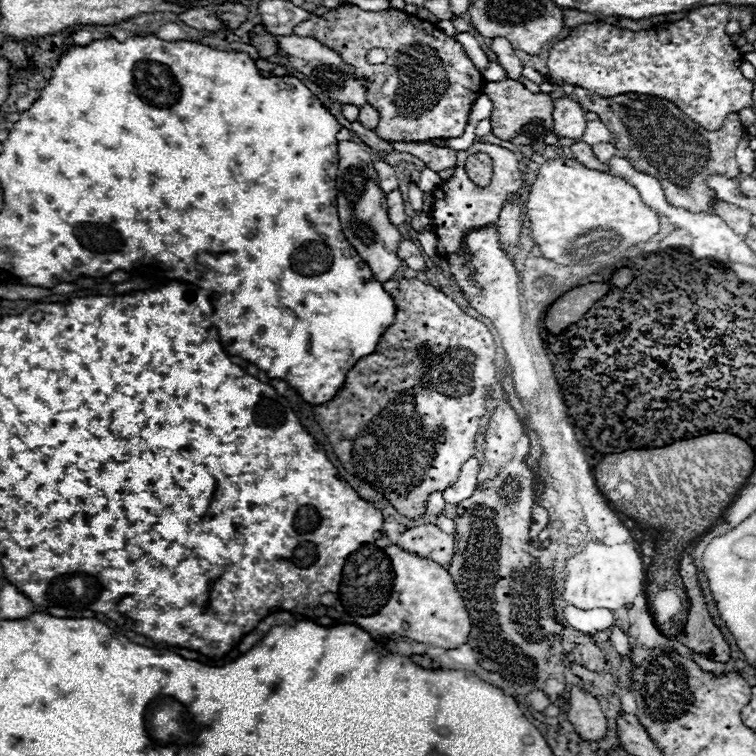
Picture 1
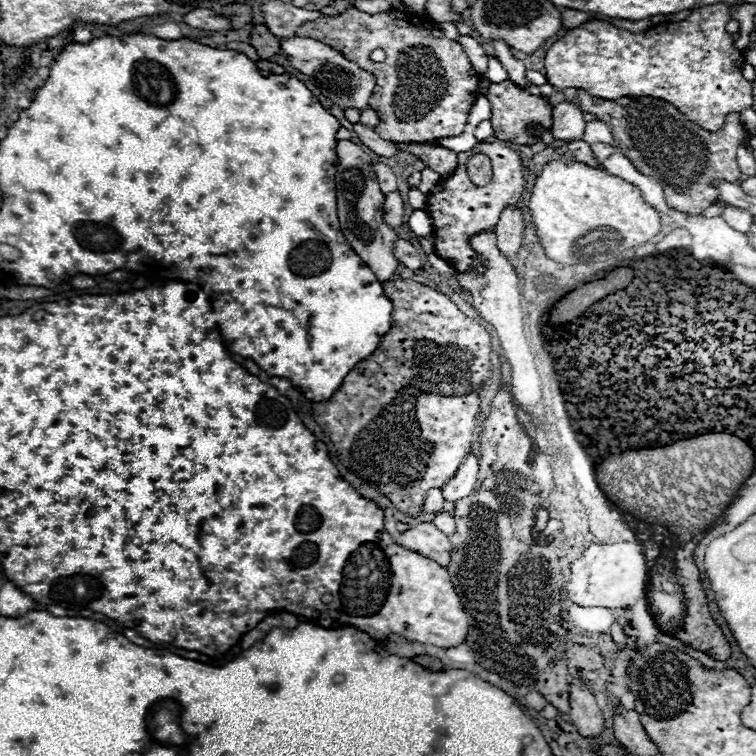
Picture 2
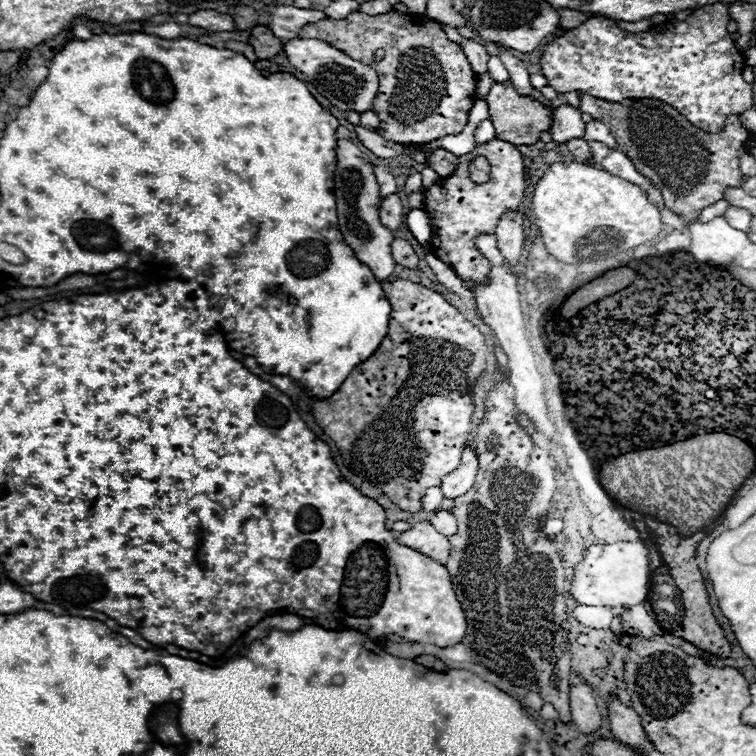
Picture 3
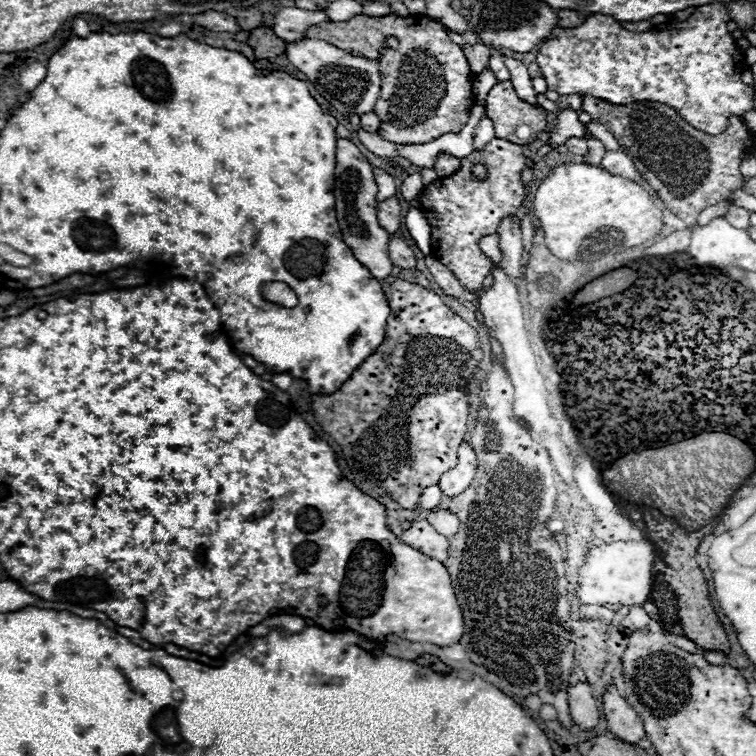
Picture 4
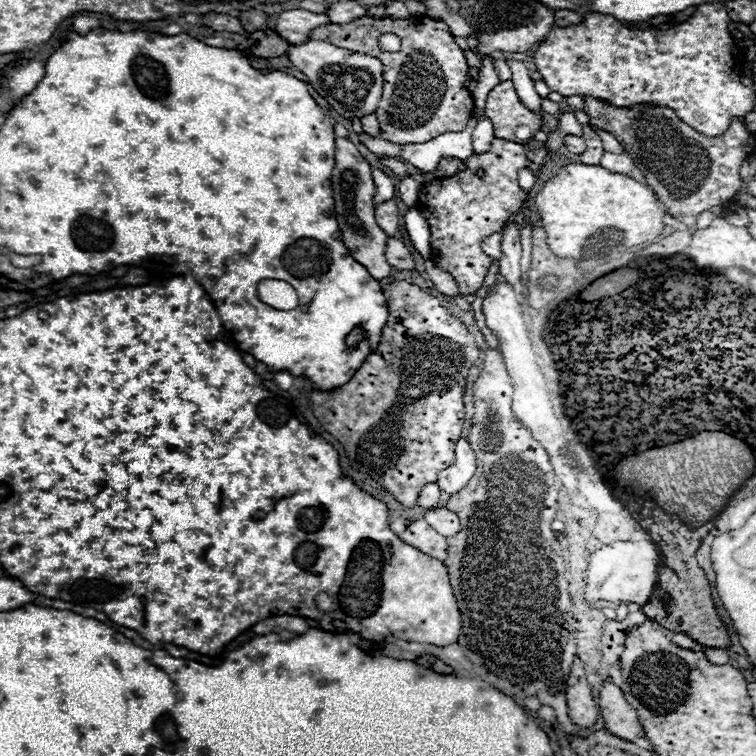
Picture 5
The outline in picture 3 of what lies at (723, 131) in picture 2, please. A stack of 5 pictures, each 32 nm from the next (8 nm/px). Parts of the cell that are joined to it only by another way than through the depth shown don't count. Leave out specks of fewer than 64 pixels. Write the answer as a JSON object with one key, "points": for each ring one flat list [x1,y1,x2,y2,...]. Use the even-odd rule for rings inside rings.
{"points":[[580,92,578,98,580,98,580,110,588,112,594,120,600,120,610,128,612,136,618,140,620,150,632,160,636,170,640,170,640,174,650,176,650,180,656,186,660,186,666,206,672,212,680,214,684,220,700,216,700,212,704,208,722,200,724,186,740,186,742,184,742,174,738,168,738,150,744,144,748,144,750,132,740,124,736,114,730,114,726,118,726,126,722,132,710,134,710,132,704,132,704,130,692,126,684,116,680,116,680,112,676,108,672,108,670,104,660,102,660,100,638,98,638,100,608,102,608,100,600,100,600,98,594,98,594,96,584,94,584,92]]}

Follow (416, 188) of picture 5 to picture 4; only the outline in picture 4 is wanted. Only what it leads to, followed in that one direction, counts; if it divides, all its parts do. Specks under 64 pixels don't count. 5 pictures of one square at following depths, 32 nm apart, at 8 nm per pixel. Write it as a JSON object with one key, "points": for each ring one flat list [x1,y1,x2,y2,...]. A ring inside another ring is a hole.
{"points":[[416,172,416,174,410,174,410,176,404,180,400,192,402,192,402,196,410,202,416,194,422,192,422,188,424,188,424,184,422,184,422,176]]}

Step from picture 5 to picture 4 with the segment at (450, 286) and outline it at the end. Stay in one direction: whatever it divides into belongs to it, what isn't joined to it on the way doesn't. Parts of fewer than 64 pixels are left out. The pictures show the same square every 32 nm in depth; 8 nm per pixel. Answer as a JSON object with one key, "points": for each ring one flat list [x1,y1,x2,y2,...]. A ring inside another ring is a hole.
{"points":[[426,256,426,266,428,266,428,270,432,272,436,284,438,284,446,294,452,294,452,296,456,296,456,298,460,298,460,300,476,299,476,294,466,292,466,290,462,288,460,280,458,280,444,264,440,264,434,256]]}

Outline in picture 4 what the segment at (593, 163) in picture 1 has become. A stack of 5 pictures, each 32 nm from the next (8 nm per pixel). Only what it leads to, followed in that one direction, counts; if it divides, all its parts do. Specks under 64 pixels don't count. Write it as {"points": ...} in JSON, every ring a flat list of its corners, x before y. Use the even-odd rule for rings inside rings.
{"points":[[572,138,566,142,568,144,568,150,576,156,586,156,588,154,588,146,586,146,586,140,584,138]]}

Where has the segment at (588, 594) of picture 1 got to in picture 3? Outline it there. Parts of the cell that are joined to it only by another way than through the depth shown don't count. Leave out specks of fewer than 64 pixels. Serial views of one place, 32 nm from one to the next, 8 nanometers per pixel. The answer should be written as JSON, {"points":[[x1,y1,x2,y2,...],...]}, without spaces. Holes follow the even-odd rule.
{"points":[[616,542,616,544,594,544,584,554,582,562,574,566,574,582,570,586,570,596,582,606,634,606,644,602,648,596,650,568,648,568,648,548,644,542]]}

